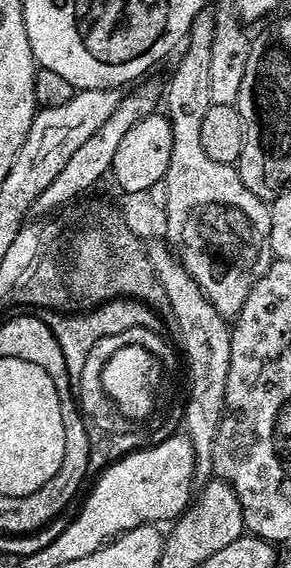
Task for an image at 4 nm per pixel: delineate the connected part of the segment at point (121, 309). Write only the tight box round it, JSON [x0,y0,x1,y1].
[42,297,161,383]

